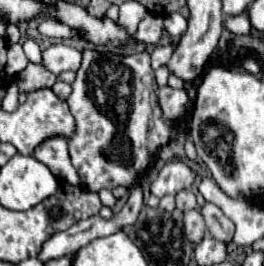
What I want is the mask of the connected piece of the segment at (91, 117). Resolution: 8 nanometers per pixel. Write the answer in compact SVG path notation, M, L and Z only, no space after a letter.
M88 49L82 53L82 57L84 59L78 69L76 81L72 83L72 95L68 97L68 107L76 119L76 133L68 141L72 165L78 169L80 185L86 191L112 191L118 185L132 187L148 169L150 159L156 155L156 151L174 139L174 123L164 121L158 105L156 79L150 67L150 55L146 51L136 55L118 55Z

